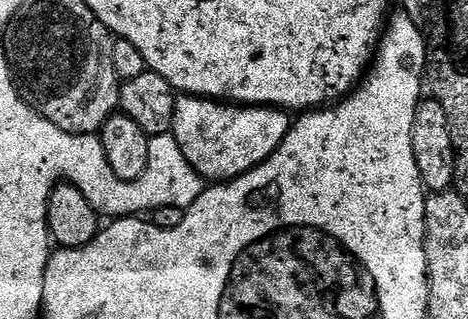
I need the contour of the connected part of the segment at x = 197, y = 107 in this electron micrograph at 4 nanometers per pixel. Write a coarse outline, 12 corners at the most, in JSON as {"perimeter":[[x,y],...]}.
{"perimeter":[[178,95],[173,136],[206,181],[272,157],[277,107]]}

